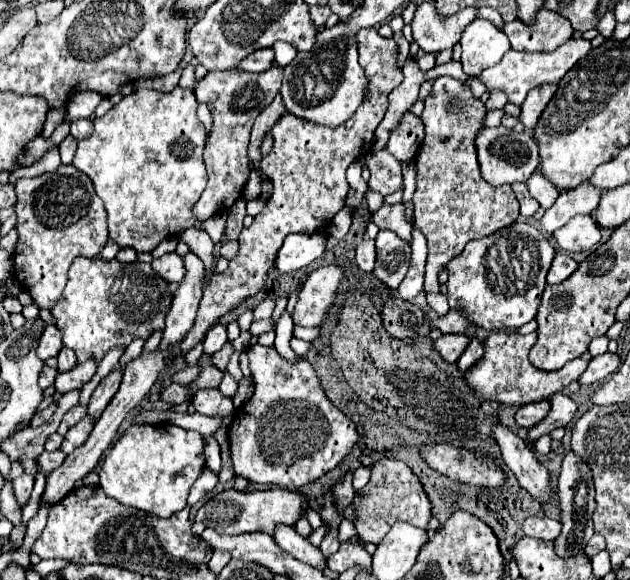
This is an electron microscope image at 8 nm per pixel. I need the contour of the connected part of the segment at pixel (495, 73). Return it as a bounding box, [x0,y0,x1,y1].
[477,38,591,106]

